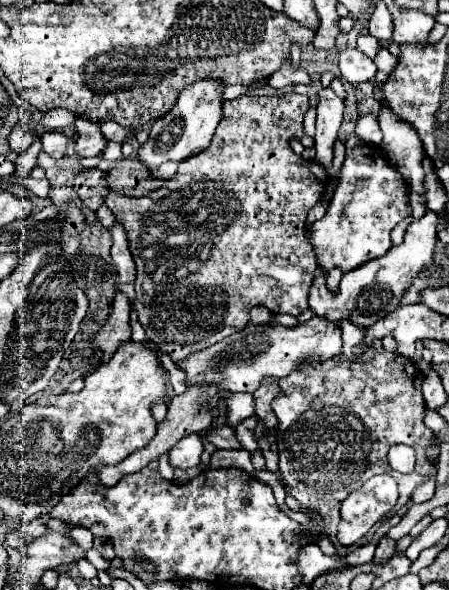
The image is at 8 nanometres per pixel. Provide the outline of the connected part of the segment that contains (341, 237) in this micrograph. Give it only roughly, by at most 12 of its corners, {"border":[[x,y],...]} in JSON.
{"border":[[355,139],[307,237],[323,271],[391,249],[409,187]]}

